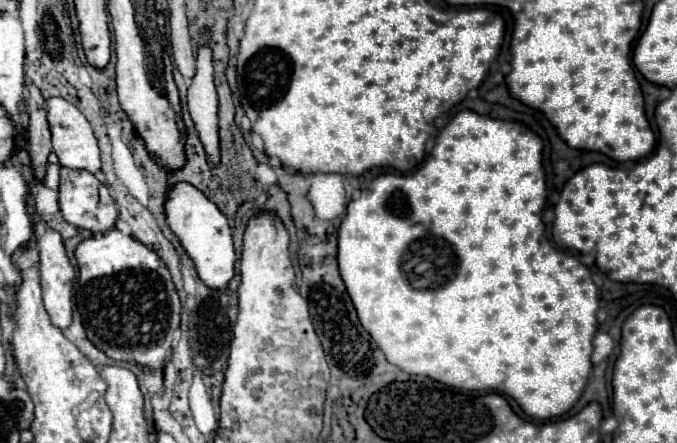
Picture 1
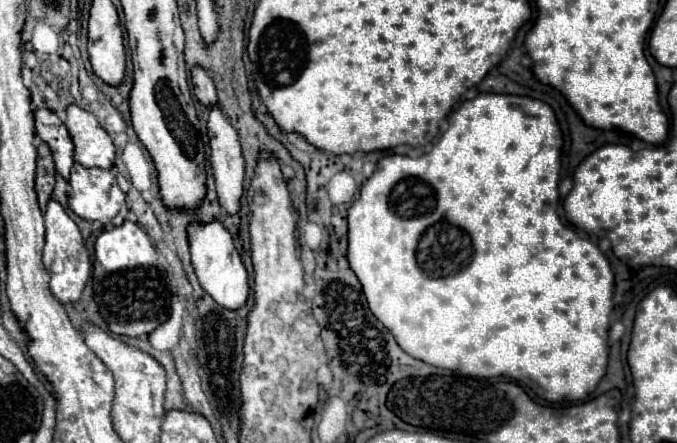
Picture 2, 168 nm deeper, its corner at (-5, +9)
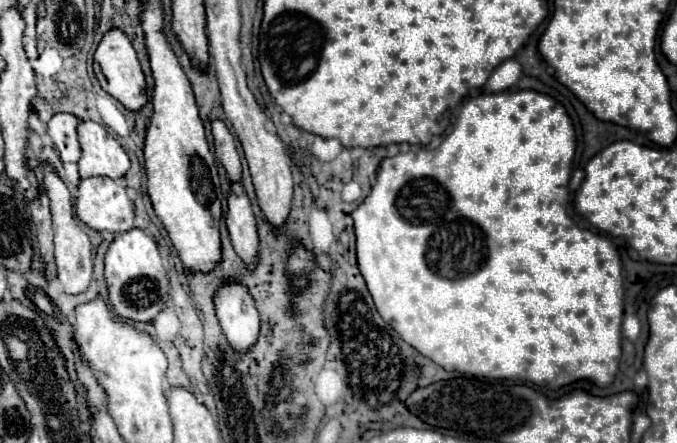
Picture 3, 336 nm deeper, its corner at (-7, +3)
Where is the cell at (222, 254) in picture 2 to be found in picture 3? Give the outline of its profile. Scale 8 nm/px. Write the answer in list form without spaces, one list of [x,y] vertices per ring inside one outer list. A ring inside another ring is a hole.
[[[226,281],[214,303],[222,333],[226,335],[230,347],[240,355],[248,353],[258,341],[260,317],[246,287]]]

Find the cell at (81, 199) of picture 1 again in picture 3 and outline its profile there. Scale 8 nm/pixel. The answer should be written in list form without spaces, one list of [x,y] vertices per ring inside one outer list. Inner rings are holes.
[[[90,177],[82,179],[78,187],[80,195],[76,199],[76,215],[90,229],[108,231],[108,233],[124,233],[134,227],[134,203],[130,201],[126,189],[118,185],[110,177]]]

